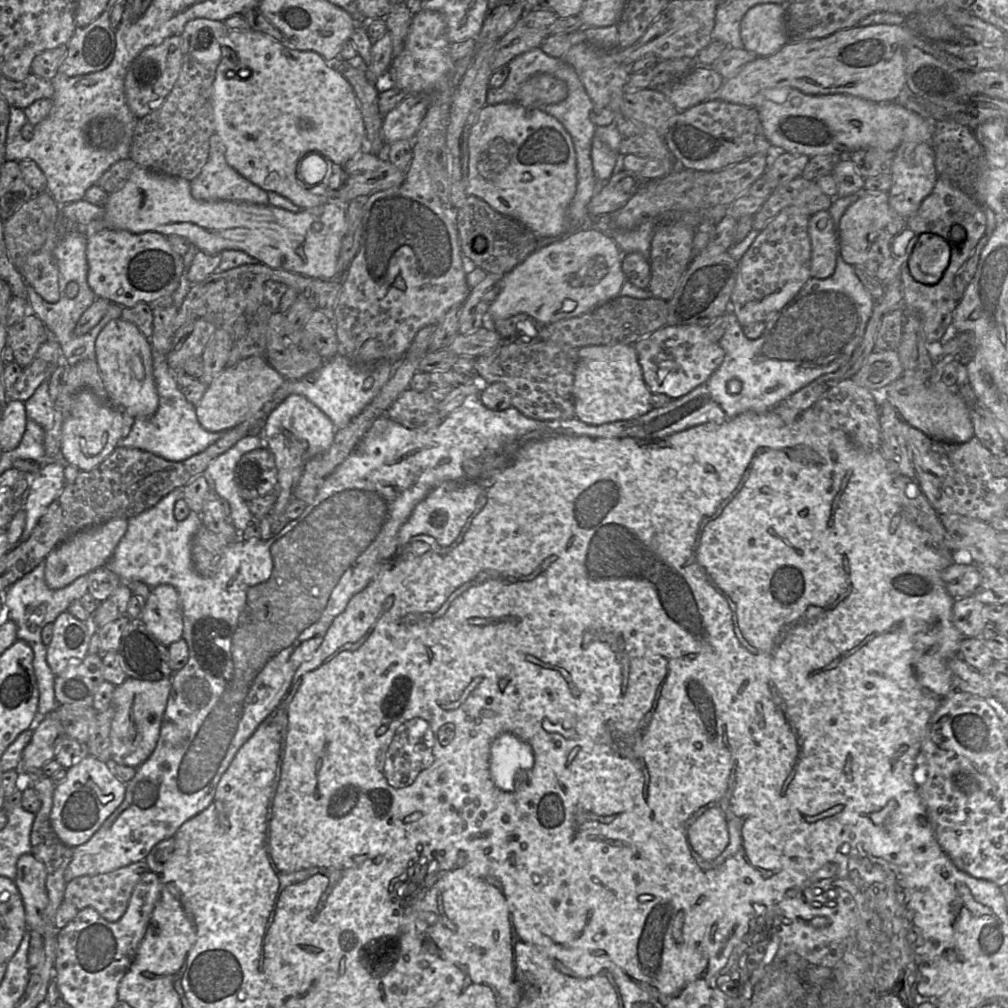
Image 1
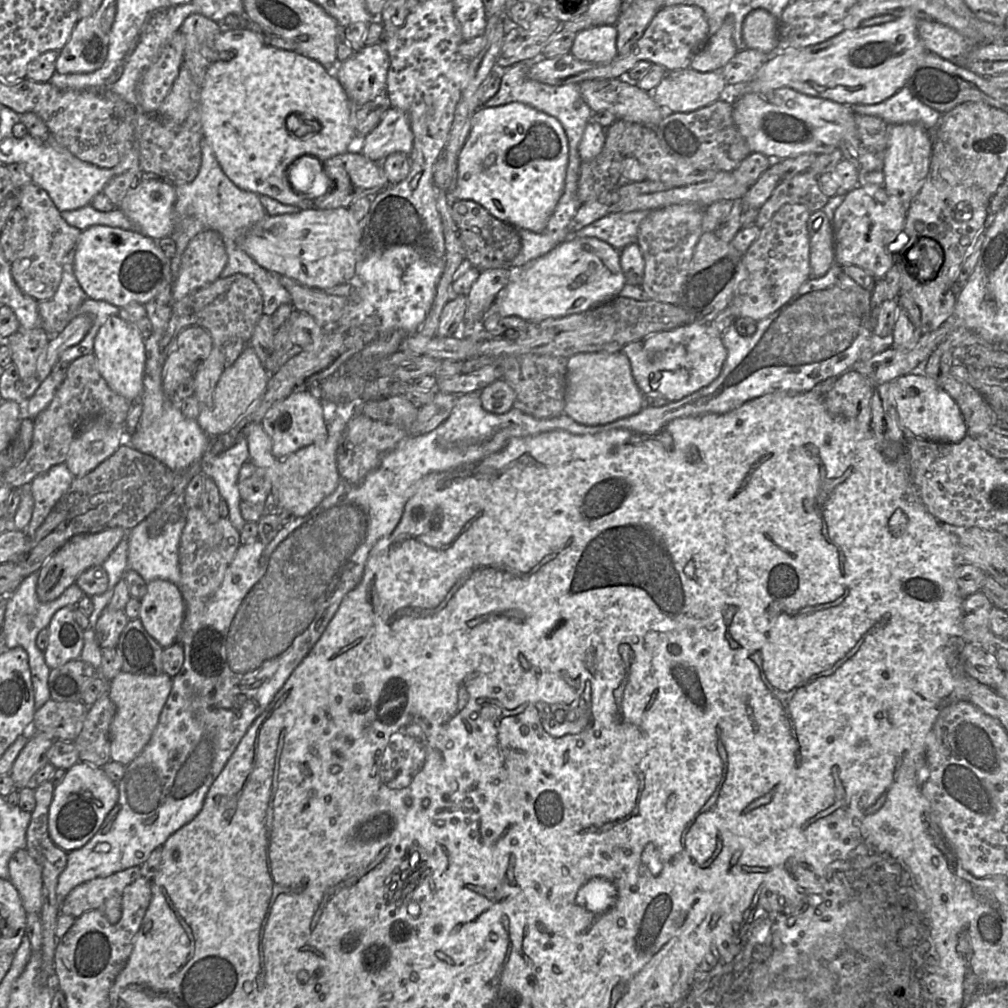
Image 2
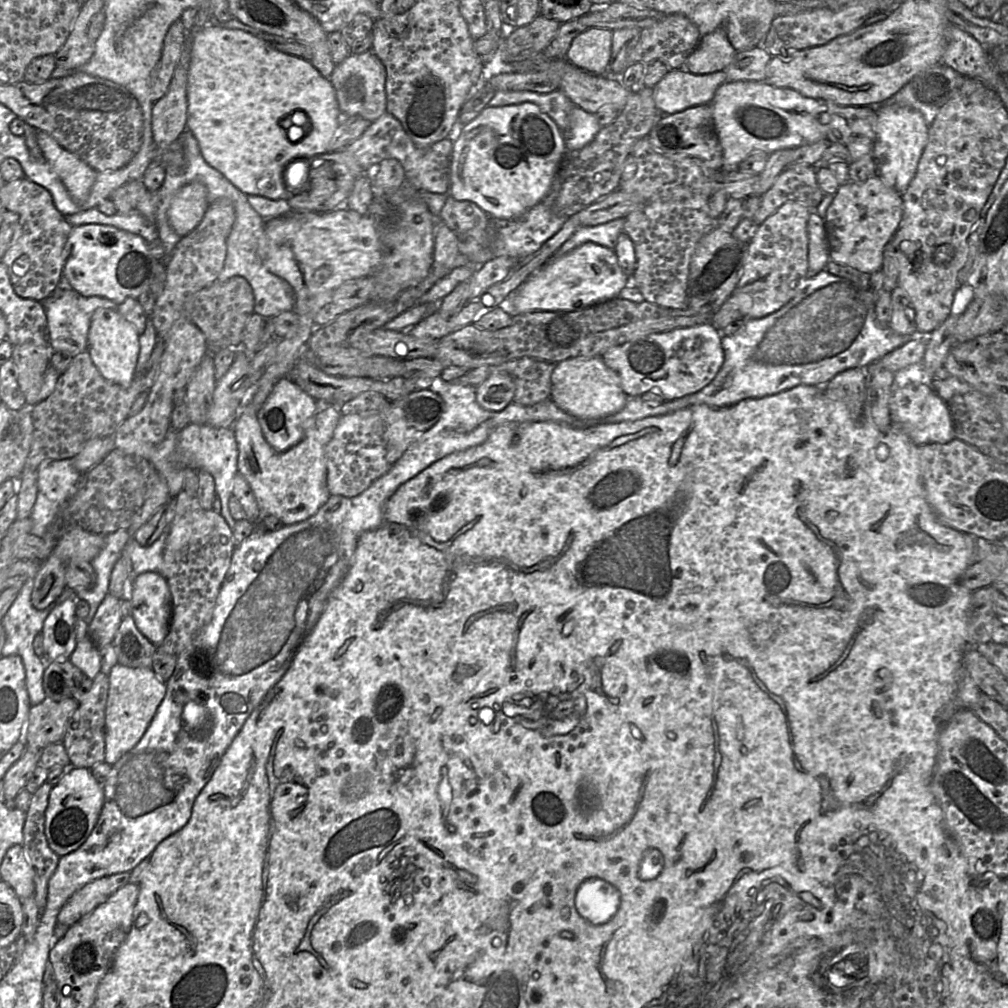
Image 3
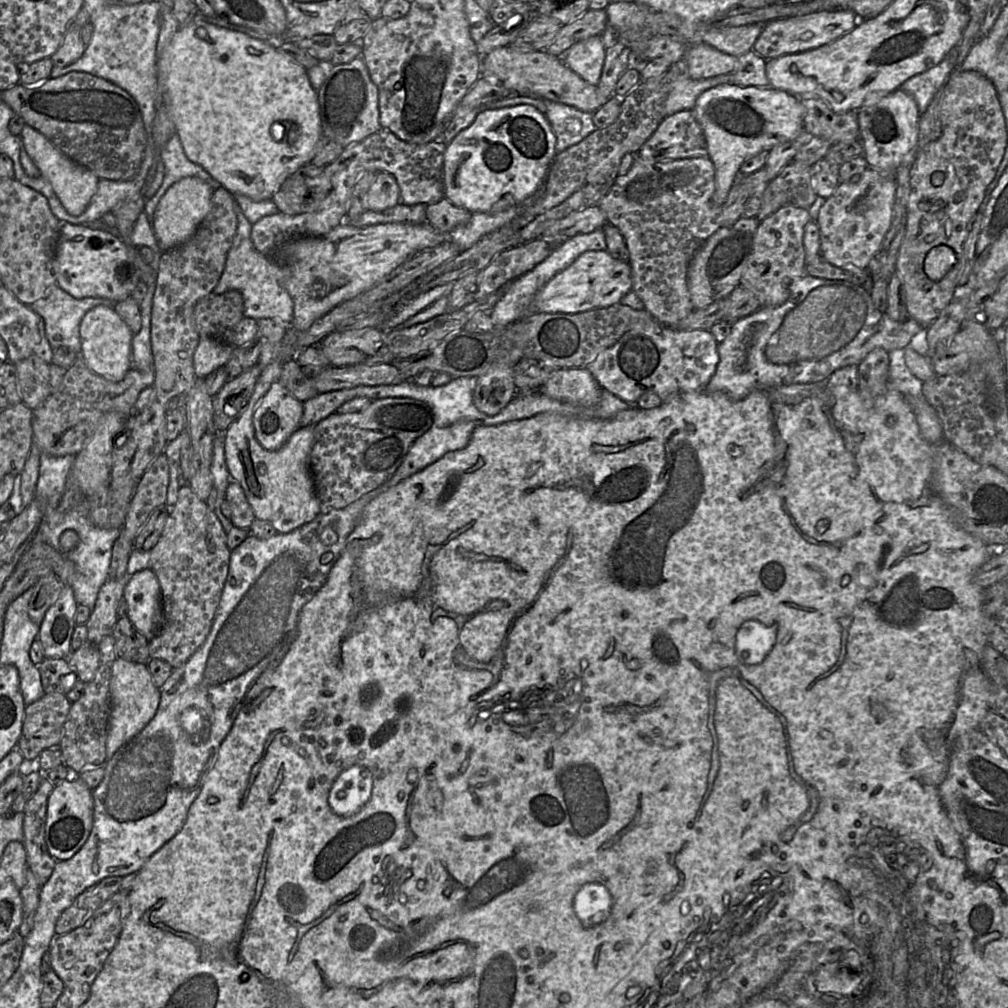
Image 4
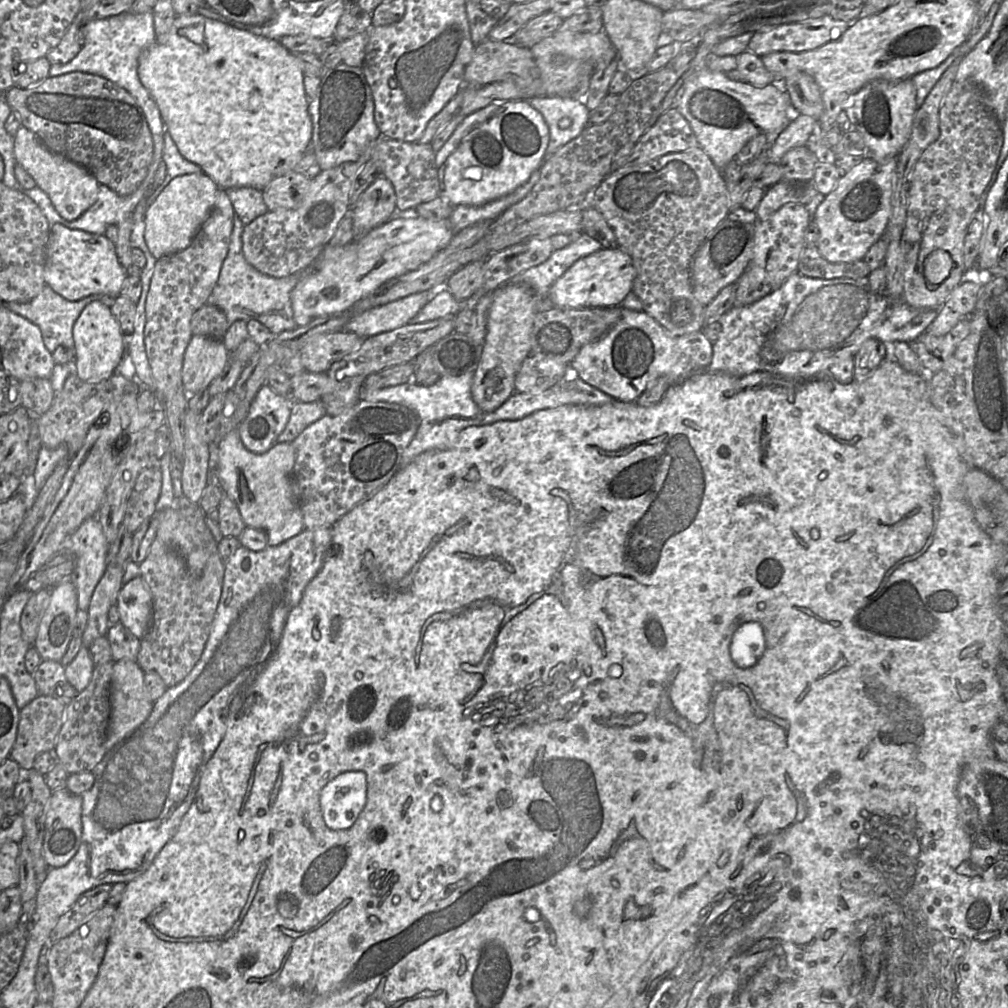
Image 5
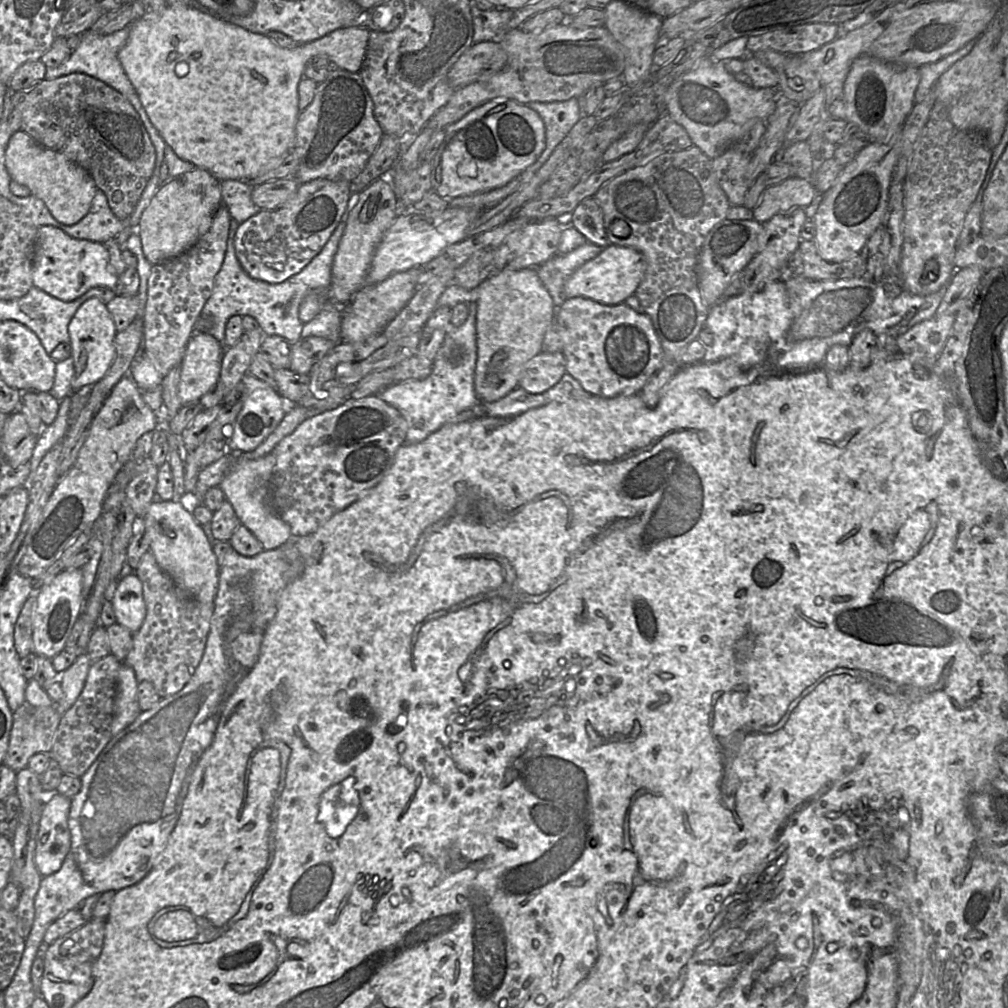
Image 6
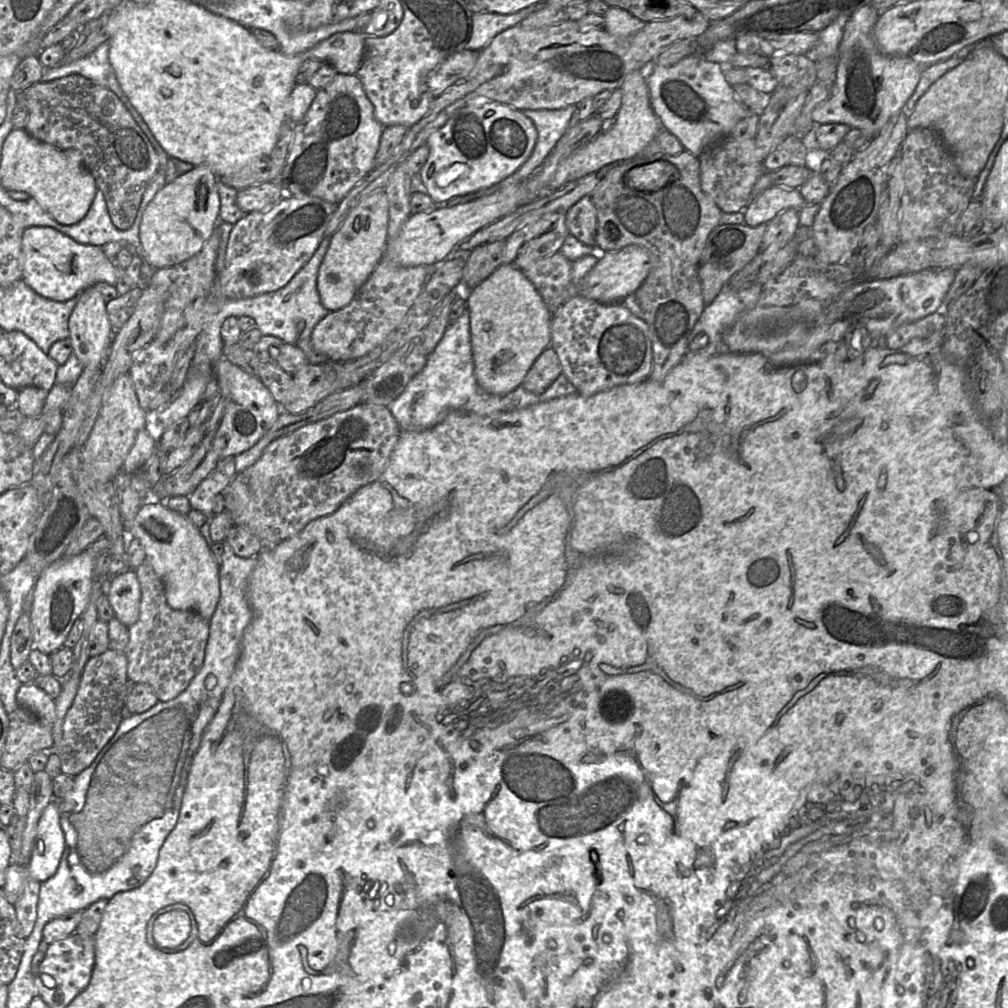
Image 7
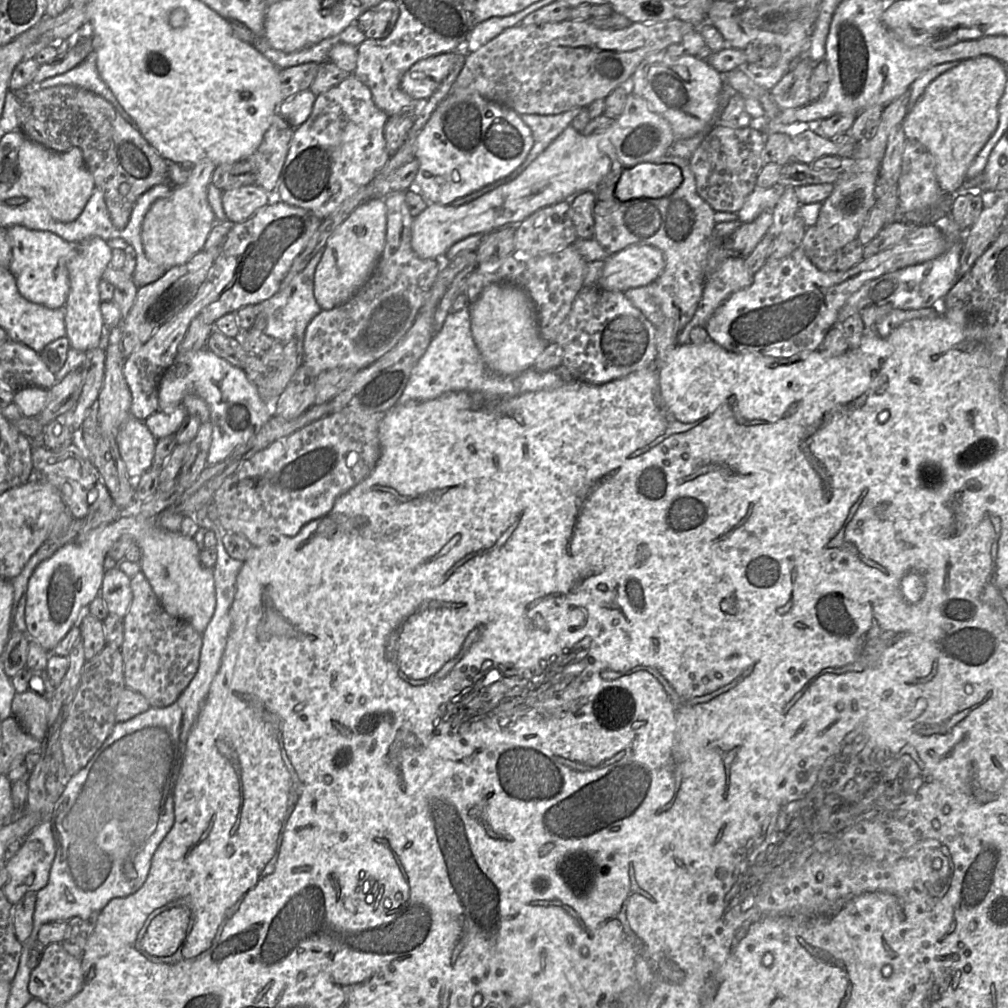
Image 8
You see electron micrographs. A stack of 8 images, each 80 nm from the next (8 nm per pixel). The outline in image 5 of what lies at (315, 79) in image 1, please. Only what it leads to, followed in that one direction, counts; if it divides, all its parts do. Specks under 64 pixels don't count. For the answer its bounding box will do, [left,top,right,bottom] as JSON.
[138,13,312,190]

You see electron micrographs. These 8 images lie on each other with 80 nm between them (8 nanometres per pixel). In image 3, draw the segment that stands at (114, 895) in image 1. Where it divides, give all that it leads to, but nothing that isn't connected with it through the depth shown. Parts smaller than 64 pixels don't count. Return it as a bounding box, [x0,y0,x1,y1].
[57,871,130,926]

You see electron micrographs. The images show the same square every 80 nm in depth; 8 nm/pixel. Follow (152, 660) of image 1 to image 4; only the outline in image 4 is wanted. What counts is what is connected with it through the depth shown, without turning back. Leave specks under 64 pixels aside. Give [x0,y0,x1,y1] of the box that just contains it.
[111,615,151,666]

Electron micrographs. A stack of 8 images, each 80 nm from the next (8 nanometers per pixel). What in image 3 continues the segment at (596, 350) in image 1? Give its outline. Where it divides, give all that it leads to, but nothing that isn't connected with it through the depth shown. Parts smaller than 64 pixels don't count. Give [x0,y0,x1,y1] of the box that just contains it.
[550,356,629,419]

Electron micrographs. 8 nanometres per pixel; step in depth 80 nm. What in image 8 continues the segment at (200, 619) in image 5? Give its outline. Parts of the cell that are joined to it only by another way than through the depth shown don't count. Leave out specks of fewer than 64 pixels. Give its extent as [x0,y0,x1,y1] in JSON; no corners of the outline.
[120,571,202,707]

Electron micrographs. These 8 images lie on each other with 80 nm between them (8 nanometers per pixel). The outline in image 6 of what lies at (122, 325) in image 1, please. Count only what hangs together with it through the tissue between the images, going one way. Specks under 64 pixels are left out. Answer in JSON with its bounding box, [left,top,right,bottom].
[68,298,117,392]

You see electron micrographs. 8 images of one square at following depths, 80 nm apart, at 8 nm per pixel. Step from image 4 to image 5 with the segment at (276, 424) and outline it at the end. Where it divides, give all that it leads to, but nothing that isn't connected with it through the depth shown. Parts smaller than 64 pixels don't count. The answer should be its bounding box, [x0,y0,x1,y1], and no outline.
[237,384,291,454]

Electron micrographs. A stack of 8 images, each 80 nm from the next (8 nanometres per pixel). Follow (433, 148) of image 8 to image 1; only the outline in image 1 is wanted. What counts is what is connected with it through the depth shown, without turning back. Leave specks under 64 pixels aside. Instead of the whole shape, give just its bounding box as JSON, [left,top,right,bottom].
[467,103,577,237]

